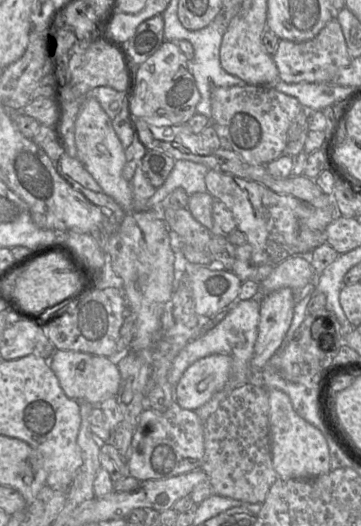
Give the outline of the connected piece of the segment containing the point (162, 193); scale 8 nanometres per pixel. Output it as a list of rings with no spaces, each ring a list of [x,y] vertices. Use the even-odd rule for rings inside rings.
[[[176,160],[164,184],[156,189],[147,202],[147,210],[160,210],[177,188],[184,189],[188,196],[207,192],[205,175],[208,170],[206,166],[196,162]]]

